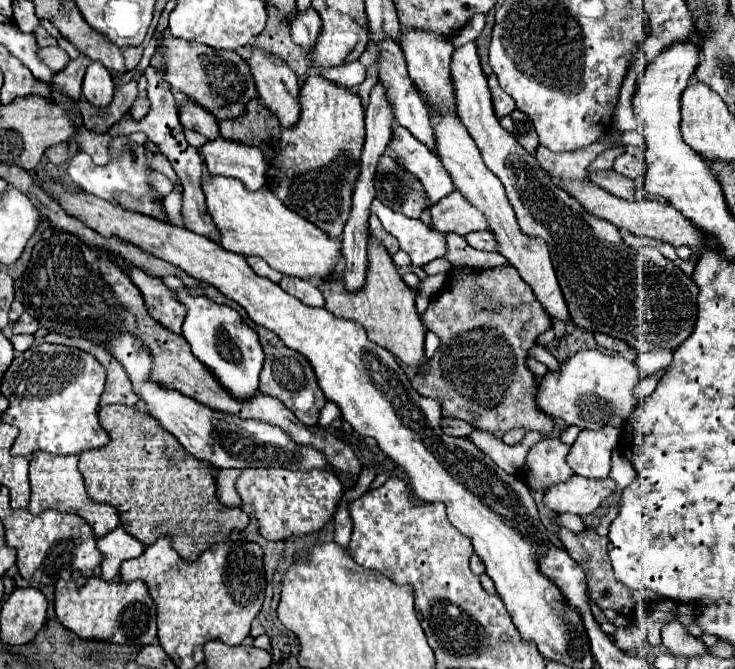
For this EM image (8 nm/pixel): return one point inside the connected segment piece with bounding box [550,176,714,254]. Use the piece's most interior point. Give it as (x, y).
(645, 217)

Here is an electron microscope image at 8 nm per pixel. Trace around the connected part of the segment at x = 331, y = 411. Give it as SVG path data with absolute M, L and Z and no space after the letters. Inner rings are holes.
M326 402L326 406L322 408L320 412L320 418L318 418L318 424L320 426L330 426L332 420L340 418L340 408L334 404L334 402Z

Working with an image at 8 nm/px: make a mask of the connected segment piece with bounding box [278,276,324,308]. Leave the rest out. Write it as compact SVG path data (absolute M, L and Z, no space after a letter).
M282 276L282 280L278 282L282 290L286 290L290 296L298 298L302 304L306 306L314 306L314 308L324 308L324 296L320 292L320 288L310 282L310 280L302 280L302 278L290 278L290 276Z

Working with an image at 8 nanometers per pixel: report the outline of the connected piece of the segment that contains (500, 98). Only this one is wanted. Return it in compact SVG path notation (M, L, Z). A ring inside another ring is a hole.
M494 74L488 76L488 86L490 86L490 92L492 92L492 104L494 104L494 112L498 118L504 118L508 116L516 106L514 106L514 100L502 92L498 80Z

